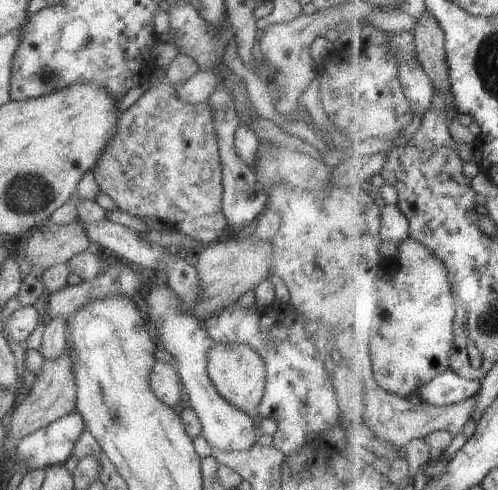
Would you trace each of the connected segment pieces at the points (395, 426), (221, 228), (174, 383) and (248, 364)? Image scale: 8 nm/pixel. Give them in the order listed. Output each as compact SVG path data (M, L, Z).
M345 354L345 359L342 360L345 368L353 374L362 374L364 381L364 400L365 410L363 416L365 423L374 432L374 436L395 444L397 448L404 448L411 440L415 438L424 439L427 435L435 431L447 431L453 436L461 434L463 426L467 424L467 420L471 419L475 412L475 404L477 404L477 394L469 396L463 402L449 404L449 406L436 407L435 405L427 404L425 401L420 402L410 401L408 398L403 398L397 394L383 390L374 378L374 370L372 369L372 359L363 354Z
M163 81L155 84L155 86L151 86L151 88L146 90L129 108L119 114L119 118L117 118L117 128L115 128L113 136L107 140L103 152L99 154L99 158L97 158L92 172L98 190L106 194L113 201L114 206L126 215L140 219L157 218L157 220L163 222L169 229L177 229L185 236L191 237L201 247L204 247L209 242L221 240L221 236L227 232L228 224L221 208L222 172L219 149L217 148L217 140L215 140L215 128L213 128L213 118L211 118L211 108L207 106L206 102L197 104L185 104L185 102L181 102L169 82Z
M155 361L149 372L149 386L153 394L171 408L179 406L185 397L174 365Z
M215 342L207 350L207 376L213 383L215 390L229 403L248 412L258 406L264 391L265 366L259 354L250 346L231 343Z

